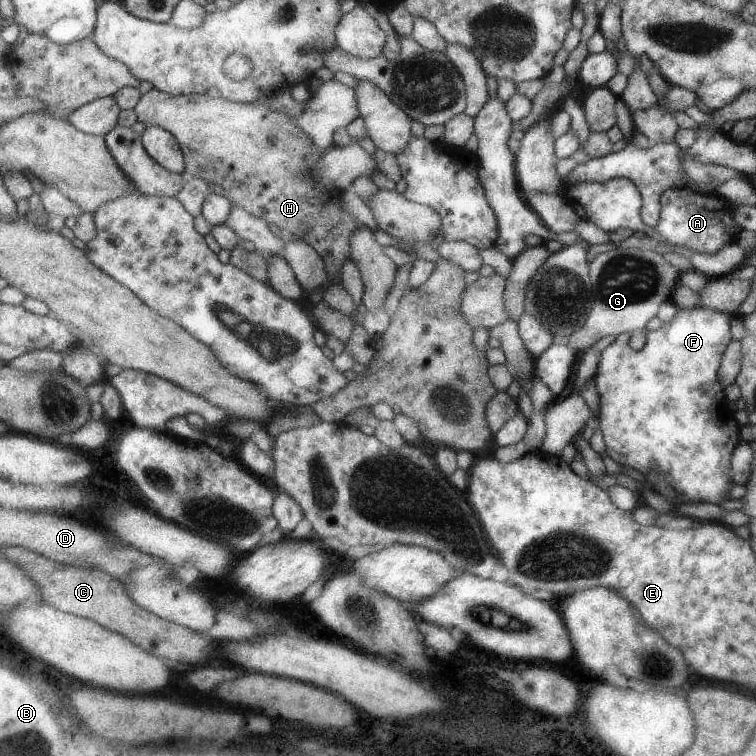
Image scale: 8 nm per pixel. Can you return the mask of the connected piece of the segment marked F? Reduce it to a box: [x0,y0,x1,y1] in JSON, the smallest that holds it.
[593,307,741,509]

